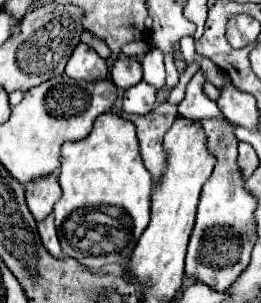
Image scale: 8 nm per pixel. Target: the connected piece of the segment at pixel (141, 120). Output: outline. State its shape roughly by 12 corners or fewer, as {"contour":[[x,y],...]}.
{"contour":[[168,102],[144,116],[120,112],[136,126],[142,162],[154,180],[166,166],[162,138],[178,108]]}

